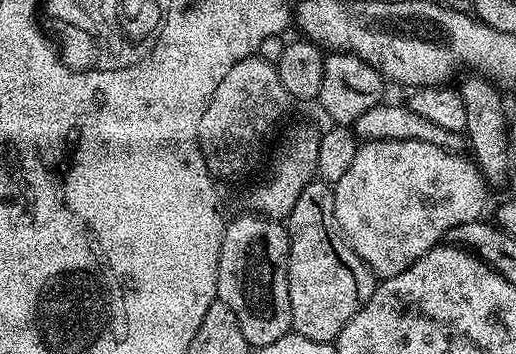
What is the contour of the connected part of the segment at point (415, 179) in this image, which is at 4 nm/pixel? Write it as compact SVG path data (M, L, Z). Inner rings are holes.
M368 140L359 143L356 158L352 158L352 166L348 166L344 178L340 178L340 182L333 185L334 217L338 223L338 230L346 239L350 249L370 267L371 272L379 281L392 278L396 274L404 274L404 270L408 270L408 266L412 266L420 258L424 258L424 254L428 254L428 250L439 247L446 240L448 230L452 230L456 226L464 226L464 222L483 219L482 211L486 208L486 192L488 193L486 179L469 155L457 156L458 154L457 151L449 148L432 146L432 142L420 142L419 140Z

